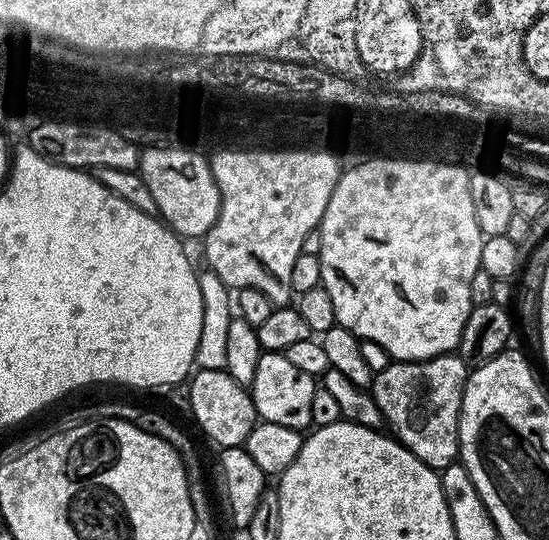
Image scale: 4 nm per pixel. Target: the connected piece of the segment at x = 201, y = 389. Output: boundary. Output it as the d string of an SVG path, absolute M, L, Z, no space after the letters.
M196 369L190 375L190 382L187 398L191 401L191 414L196 424L216 442L216 447L243 446L257 421L250 389L238 383L226 370Z

